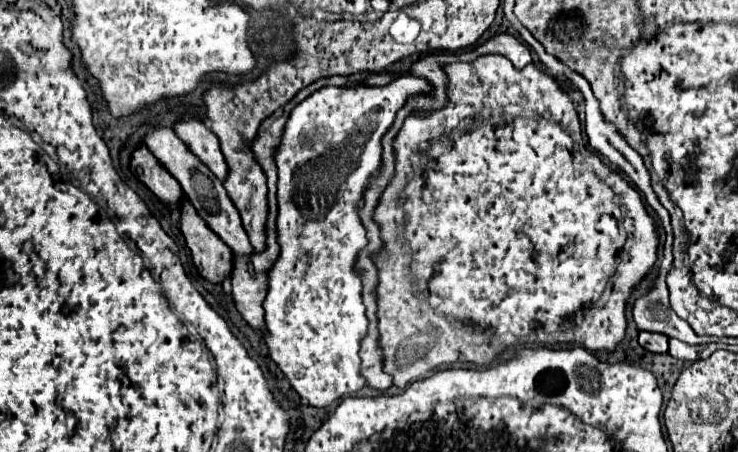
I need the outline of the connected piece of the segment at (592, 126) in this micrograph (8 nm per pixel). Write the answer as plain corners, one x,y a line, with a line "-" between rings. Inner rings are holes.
569,73
569,81
583,93
583,97
585,97
585,107
587,107
587,125
585,125
585,131
587,131
587,137
589,137
589,145
597,151
597,153
601,153
603,157
607,157
615,167
619,167
623,173
627,173
627,177
639,187
639,191
645,191
643,195
647,197
649,195
649,199
647,199
647,203
653,207
653,209
657,209
657,213
659,213
659,217
661,217
661,223
665,225
665,233
667,233
667,239
669,239
669,235
671,235
671,225
669,225
669,213
665,211
665,207
657,201
657,199
651,199
651,193
647,193
647,191
653,191
649,185
649,173
647,173
647,169
645,169
645,165
643,165
643,159
641,159
641,155
637,153
637,151
633,151
629,145
627,145
627,141
613,129
613,125
609,125
609,123
605,123
603,121
603,117
601,117
601,111
599,111
599,105
597,105
597,99
595,99
595,95
593,95
593,91
591,91
591,87
589,87
589,83
579,75
579,73

